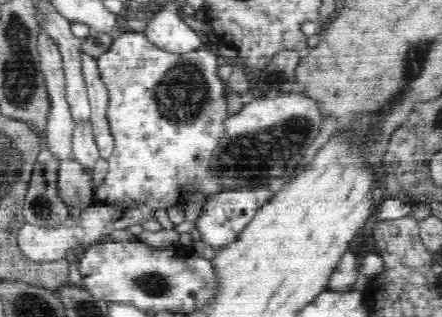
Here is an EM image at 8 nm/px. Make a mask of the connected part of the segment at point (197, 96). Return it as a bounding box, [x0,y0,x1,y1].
[17,30,228,262]

